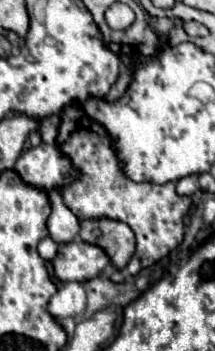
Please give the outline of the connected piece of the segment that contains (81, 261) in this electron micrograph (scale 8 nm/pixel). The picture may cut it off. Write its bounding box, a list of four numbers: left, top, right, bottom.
[54,242,108,282]

